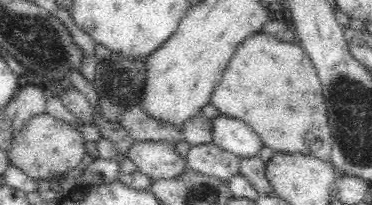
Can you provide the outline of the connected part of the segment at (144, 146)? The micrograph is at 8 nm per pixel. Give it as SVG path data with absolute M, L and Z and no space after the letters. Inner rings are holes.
M135 141L127 152L127 158L151 181L178 178L188 168L186 158L175 151L175 144L172 142Z

